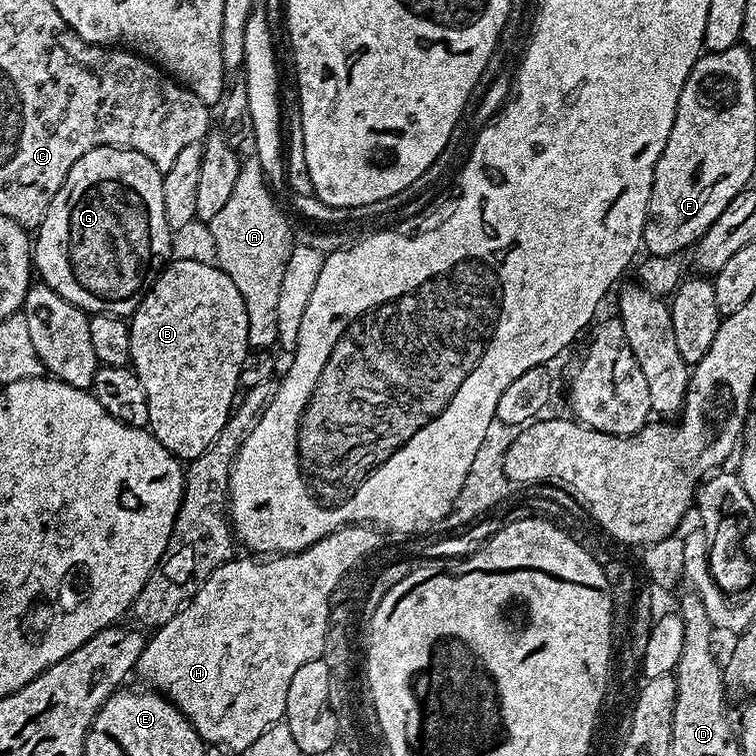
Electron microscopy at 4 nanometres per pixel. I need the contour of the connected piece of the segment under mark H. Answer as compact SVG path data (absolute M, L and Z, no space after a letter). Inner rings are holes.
M349 526L340 528L337 532L331 532L326 538L314 542L306 550L291 554L276 554L271 558L248 558L252 560L239 560L233 558L227 560L218 570L206 578L206 582L192 596L192 601L183 608L170 622L166 622L162 627L155 629L147 637L142 654L136 663L135 675L141 676L145 680L149 689L155 690L161 696L167 696L170 703L184 715L194 726L194 730L208 746L219 746L227 748L233 753L242 754L257 738L262 738L266 729L272 728L275 724L281 723L286 710L286 693L290 690L290 682L294 679L294 673L301 666L306 666L306 662L314 662L321 659L324 654L324 643L328 632L328 613L336 592L336 587L340 584L340 579L359 562L363 556L368 556L380 544L381 533L372 526Z

